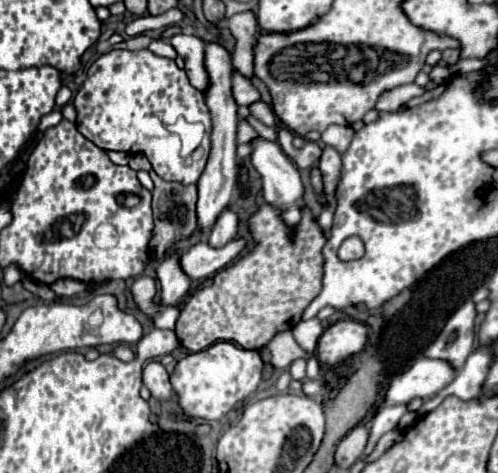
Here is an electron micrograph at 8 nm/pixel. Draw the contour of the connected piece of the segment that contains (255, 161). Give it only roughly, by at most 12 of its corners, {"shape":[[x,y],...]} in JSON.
{"shape":[[252,143],[250,163],[262,177],[264,199],[298,225],[302,181],[278,143]]}

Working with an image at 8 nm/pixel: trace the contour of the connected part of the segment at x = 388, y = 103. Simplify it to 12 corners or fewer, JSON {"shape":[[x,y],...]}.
{"shape":[[416,83],[400,85],[384,93],[376,109],[396,111],[414,97],[424,95]]}

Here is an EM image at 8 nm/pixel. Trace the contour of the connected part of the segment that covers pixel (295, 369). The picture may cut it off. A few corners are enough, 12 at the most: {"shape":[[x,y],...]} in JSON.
{"shape":[[294,361],[288,367],[292,379],[306,379],[306,361]]}

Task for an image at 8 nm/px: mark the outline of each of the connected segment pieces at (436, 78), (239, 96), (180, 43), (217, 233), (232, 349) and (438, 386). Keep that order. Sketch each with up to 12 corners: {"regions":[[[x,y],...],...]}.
{"regions":[[[444,65],[430,71],[430,79],[436,85],[450,79],[450,71]],[[232,71],[232,95],[238,105],[260,99],[258,89]],[[178,33],[170,39],[186,61],[190,83],[204,91],[204,41]],[[222,211],[212,227],[208,245],[216,249],[234,239],[238,215]],[[216,341],[180,359],[186,417],[222,419],[262,381],[258,351]],[[418,357],[392,379],[386,405],[434,397],[458,371]]]}

